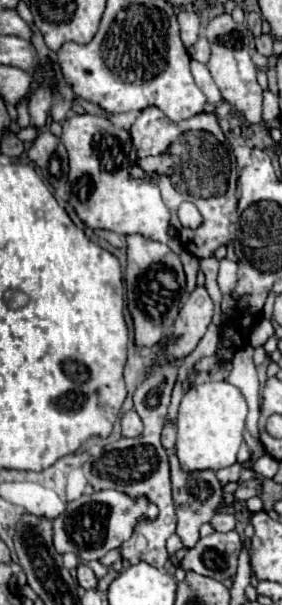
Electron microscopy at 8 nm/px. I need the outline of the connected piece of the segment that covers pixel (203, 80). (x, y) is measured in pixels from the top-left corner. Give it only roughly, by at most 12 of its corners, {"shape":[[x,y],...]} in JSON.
{"shape":[[191,61],[191,73],[207,101],[221,101],[215,81],[205,63]]}

